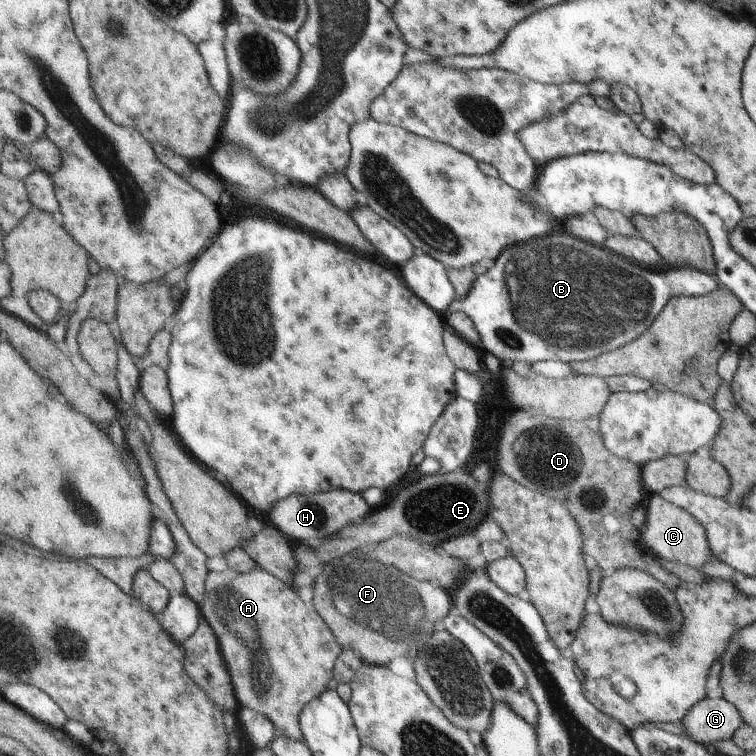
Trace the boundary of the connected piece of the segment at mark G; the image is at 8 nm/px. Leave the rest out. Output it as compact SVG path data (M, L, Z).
M724 697L705 698L691 708L682 722L688 737L706 745L732 738L742 723L739 710Z

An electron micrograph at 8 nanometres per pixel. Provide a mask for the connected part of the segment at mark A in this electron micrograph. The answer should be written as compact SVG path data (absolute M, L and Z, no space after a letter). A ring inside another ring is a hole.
M264 568L249 573L239 573L234 569L212 571L207 580L207 593L202 610L219 636L221 650L234 675L235 688L239 692L242 707L252 707L268 717L276 725L278 732L302 743L302 712L312 699L326 691L342 646L338 646L335 636L326 626L326 621L316 612L312 602L312 578L302 568L298 578L299 586L296 592L285 580Z

